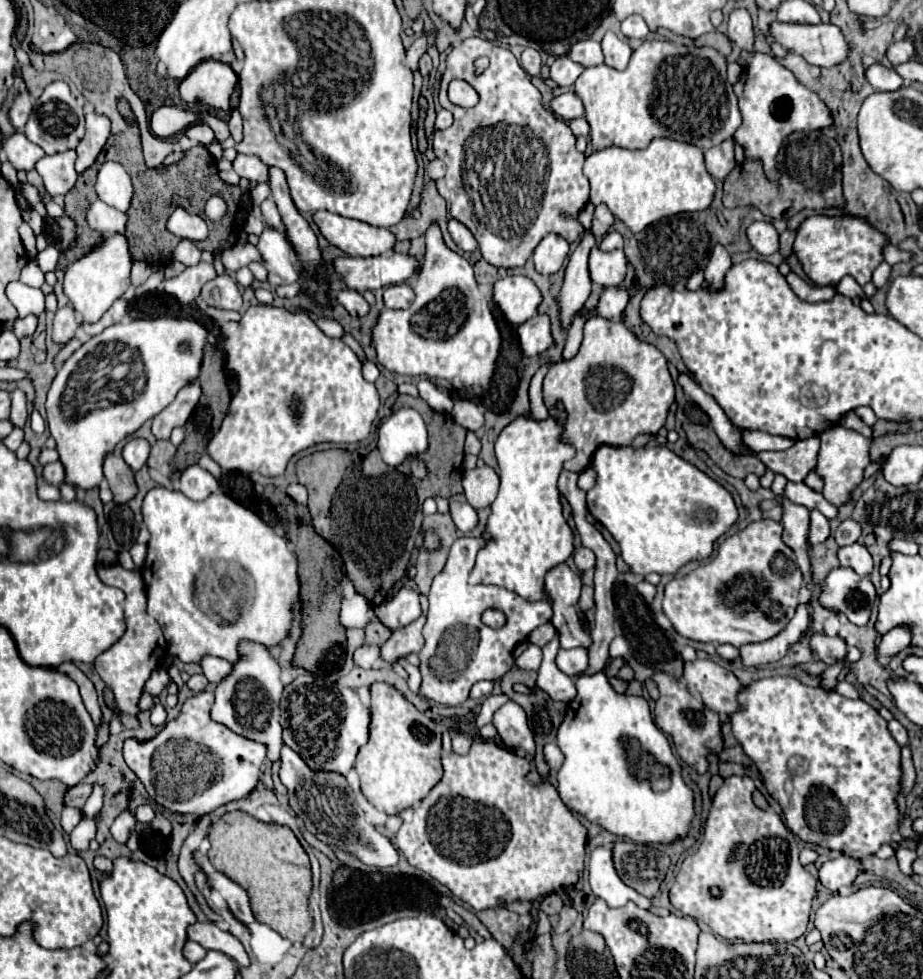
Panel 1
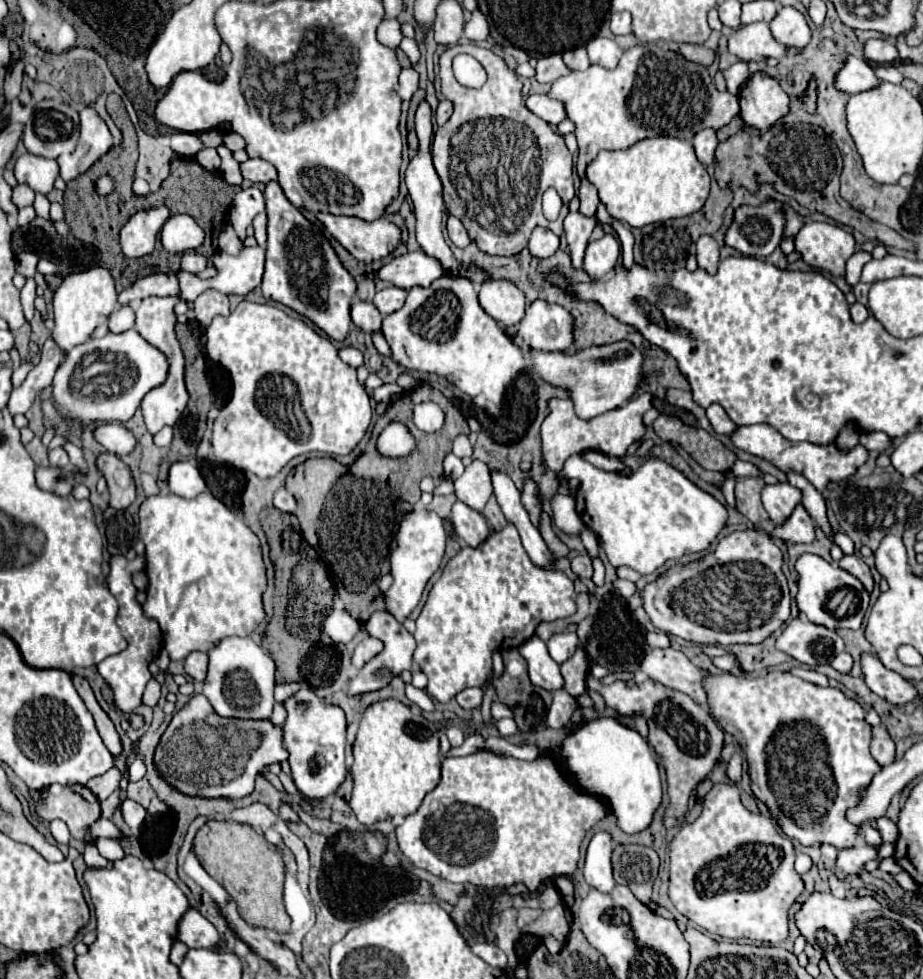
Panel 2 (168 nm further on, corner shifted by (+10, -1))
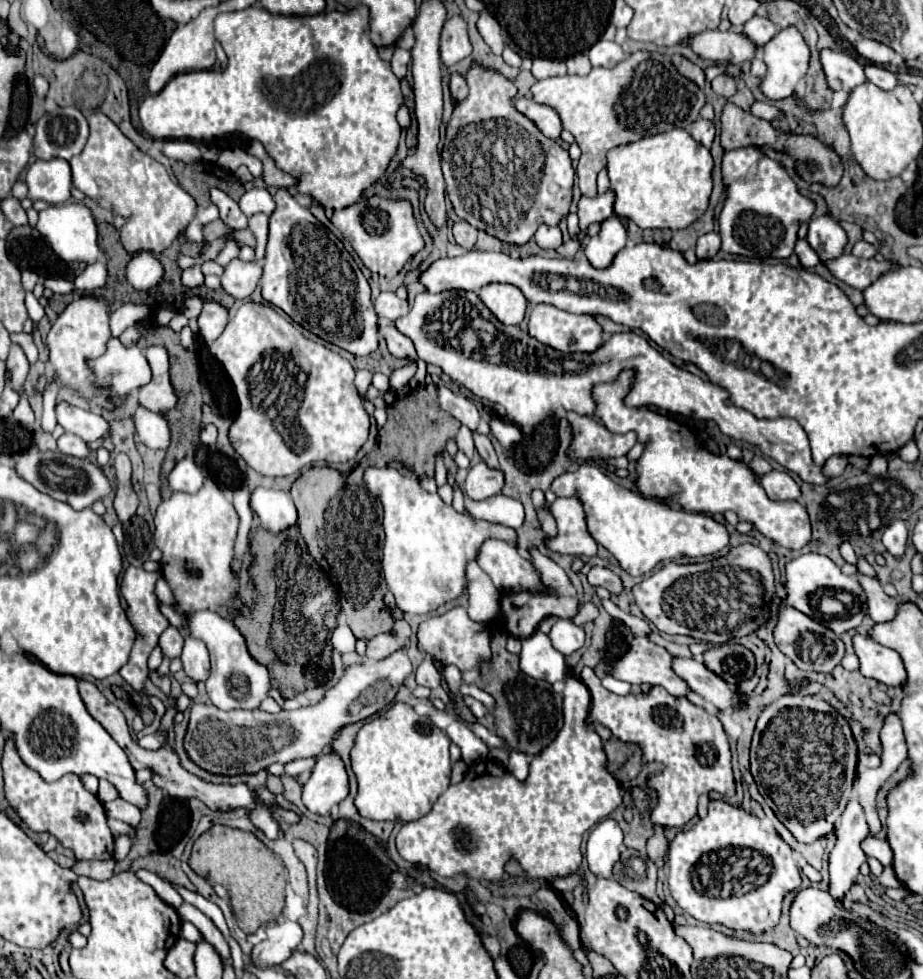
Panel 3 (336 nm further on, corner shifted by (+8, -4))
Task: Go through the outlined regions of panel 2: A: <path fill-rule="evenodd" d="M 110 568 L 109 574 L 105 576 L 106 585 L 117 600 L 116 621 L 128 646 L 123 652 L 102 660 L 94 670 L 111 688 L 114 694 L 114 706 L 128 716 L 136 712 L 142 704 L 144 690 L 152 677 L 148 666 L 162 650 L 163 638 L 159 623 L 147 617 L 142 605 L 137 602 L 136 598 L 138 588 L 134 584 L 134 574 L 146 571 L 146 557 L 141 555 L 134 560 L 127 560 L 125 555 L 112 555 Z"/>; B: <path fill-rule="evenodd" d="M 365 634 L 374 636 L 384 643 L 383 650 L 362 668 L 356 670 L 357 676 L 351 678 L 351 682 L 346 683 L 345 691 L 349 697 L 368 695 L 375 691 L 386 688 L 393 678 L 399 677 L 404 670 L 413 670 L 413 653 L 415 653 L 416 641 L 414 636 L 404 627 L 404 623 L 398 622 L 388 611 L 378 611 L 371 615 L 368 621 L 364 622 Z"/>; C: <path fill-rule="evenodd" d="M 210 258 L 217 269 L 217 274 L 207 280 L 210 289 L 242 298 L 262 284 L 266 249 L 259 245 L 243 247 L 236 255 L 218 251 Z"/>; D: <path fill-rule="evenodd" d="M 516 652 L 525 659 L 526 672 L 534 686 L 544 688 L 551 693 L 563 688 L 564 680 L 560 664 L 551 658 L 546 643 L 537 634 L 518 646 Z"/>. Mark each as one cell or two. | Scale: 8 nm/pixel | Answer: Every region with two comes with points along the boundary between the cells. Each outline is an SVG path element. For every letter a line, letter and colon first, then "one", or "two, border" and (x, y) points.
A: one
B: one
C: one
D: one

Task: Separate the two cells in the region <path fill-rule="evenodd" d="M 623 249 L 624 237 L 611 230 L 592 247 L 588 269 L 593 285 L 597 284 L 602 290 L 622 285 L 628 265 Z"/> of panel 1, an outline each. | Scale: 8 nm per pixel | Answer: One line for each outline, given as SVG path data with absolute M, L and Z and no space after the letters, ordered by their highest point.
M609 230L597 243L601 251L611 252L616 249L624 249L624 237L617 231Z
M593 246L589 254L588 269L592 284L602 290L619 287L627 273L628 261L622 249L606 252Z

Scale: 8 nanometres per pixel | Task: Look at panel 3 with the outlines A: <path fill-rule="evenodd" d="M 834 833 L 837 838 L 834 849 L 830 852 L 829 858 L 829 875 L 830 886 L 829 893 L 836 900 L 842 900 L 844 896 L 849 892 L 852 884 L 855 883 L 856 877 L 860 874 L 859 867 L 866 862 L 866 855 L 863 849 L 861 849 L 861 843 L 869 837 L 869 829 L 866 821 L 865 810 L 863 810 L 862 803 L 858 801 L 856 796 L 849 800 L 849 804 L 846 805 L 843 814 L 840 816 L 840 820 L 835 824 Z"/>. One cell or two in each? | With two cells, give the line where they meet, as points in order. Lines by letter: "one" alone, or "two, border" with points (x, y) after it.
A: one

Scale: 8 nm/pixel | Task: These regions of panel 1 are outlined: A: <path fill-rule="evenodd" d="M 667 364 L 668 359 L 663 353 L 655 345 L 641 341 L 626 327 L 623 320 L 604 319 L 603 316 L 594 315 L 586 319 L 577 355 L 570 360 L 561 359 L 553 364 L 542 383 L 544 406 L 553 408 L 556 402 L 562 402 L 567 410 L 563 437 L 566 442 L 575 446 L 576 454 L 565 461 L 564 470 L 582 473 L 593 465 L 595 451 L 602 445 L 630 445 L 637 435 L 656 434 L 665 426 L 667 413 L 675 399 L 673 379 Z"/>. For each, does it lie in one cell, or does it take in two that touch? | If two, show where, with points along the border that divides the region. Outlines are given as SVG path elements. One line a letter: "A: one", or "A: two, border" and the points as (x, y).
A: one

